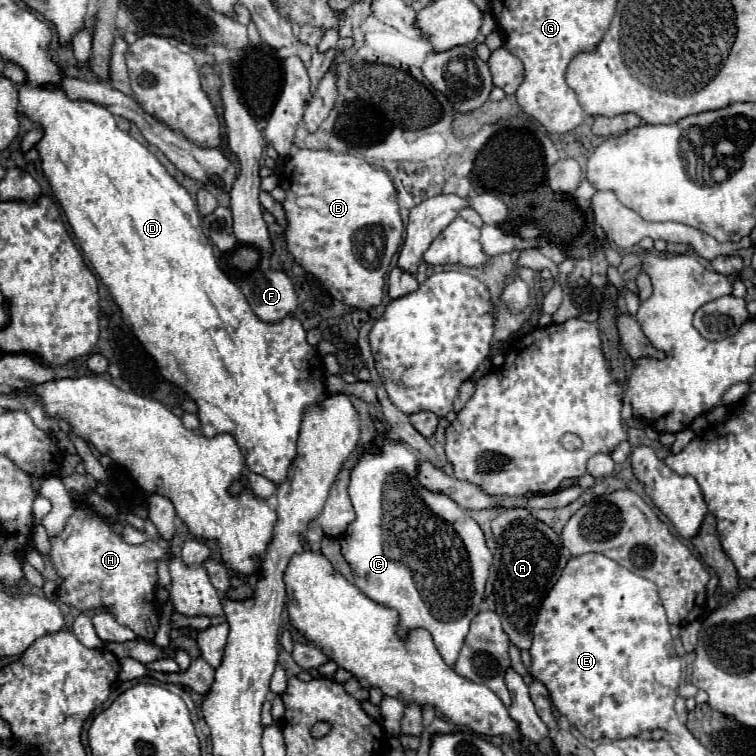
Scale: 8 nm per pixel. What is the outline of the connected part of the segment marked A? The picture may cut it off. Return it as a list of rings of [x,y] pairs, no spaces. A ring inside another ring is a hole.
[[[527,508],[503,510],[491,522],[491,530],[497,542],[497,580],[493,586],[497,614],[511,644],[519,650],[529,650],[541,604],[561,576],[567,558],[561,552],[561,540],[555,530],[537,520]]]

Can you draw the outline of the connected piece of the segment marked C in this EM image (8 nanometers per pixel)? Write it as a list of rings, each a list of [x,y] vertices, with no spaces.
[[[373,418],[375,438],[357,446],[357,462],[349,474],[349,500],[355,510],[355,520],[347,526],[341,540],[341,554],[353,568],[355,586],[381,606],[399,612],[397,634],[405,638],[411,630],[425,628],[447,666],[455,666],[471,620],[483,606],[485,582],[491,566],[491,552],[485,546],[485,536],[475,520],[455,504],[449,496],[431,492],[417,480],[419,456],[401,440],[395,440],[385,430],[379,418]]]

